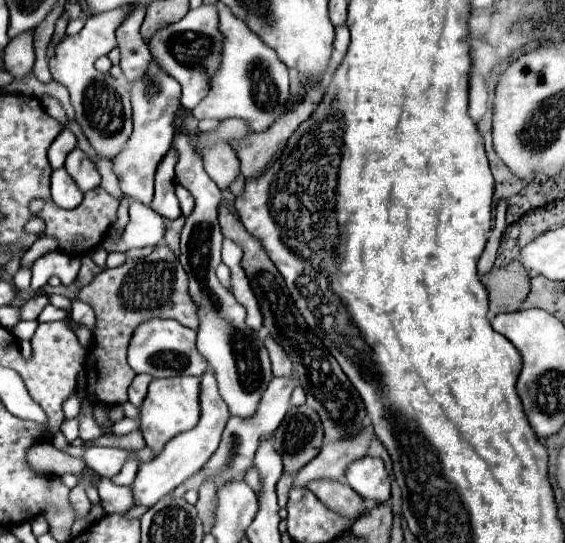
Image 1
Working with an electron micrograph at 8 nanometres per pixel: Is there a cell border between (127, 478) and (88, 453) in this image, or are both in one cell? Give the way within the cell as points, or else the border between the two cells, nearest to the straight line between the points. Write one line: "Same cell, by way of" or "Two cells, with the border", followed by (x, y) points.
Two cells, with the border (111, 479), (121, 471), (121, 468), (123, 468), (132, 455)

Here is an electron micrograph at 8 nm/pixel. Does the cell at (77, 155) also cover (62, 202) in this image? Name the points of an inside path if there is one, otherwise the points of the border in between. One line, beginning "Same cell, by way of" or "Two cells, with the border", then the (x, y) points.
Two cells, with the border (64, 167), (84, 193)

